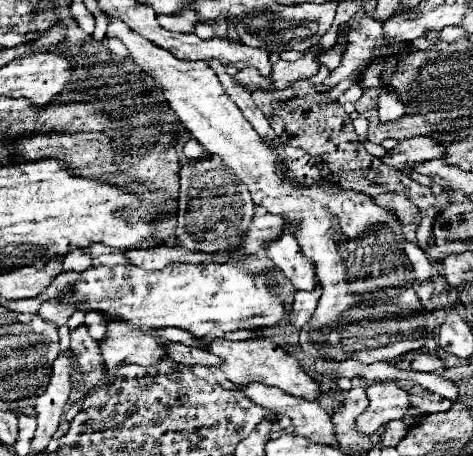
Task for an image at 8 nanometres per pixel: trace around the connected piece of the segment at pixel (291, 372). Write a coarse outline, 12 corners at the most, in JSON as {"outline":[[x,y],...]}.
{"outline":[[270,338],[218,340],[230,382],[260,382],[312,402],[320,384]]}

